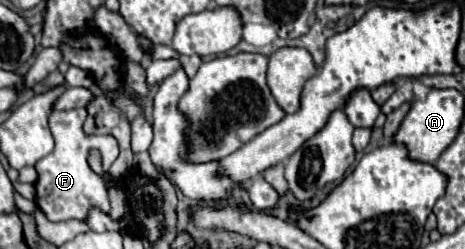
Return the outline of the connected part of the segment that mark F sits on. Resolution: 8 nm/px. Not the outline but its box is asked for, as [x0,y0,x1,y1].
[36,110,118,222]

